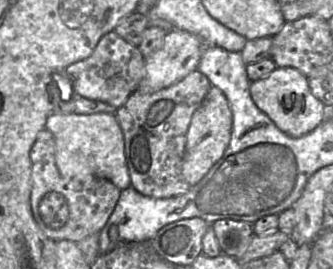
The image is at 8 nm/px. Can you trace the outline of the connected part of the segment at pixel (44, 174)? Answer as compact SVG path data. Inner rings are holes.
M43 129L31 148L31 209L34 219L43 233L55 240L78 242L99 233L106 225L119 200L121 190L105 178L68 180L61 176L55 160L53 134Z

